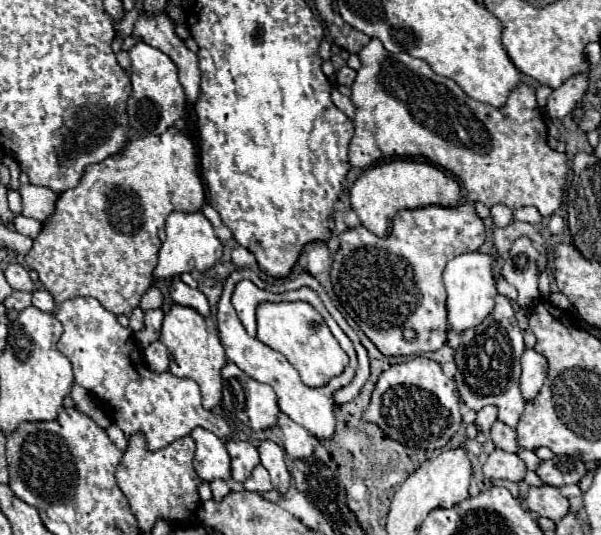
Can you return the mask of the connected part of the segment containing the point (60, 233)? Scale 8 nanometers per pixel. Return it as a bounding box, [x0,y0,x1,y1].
[26,127,204,315]

